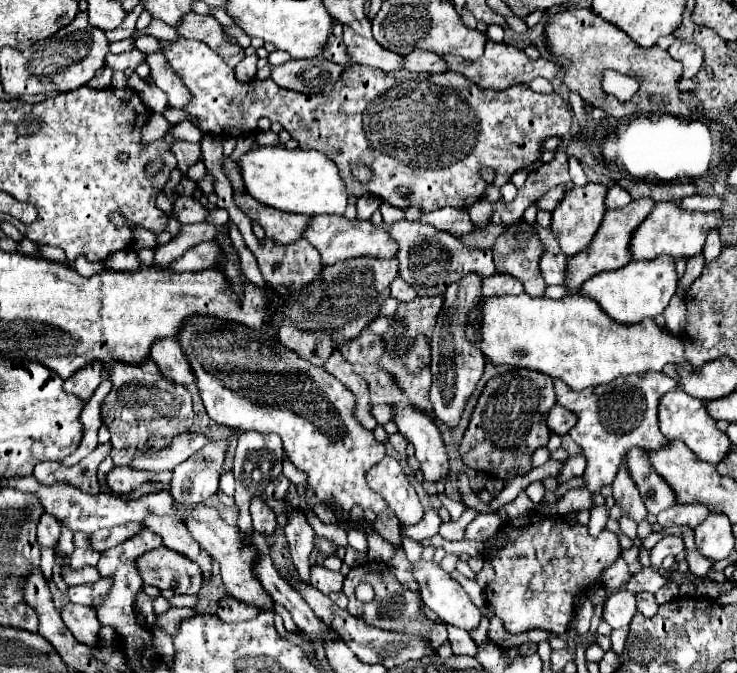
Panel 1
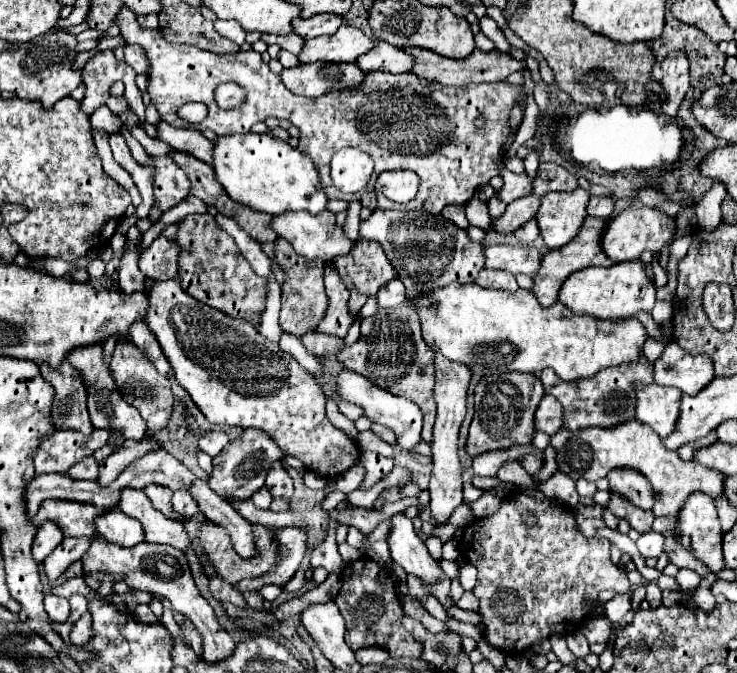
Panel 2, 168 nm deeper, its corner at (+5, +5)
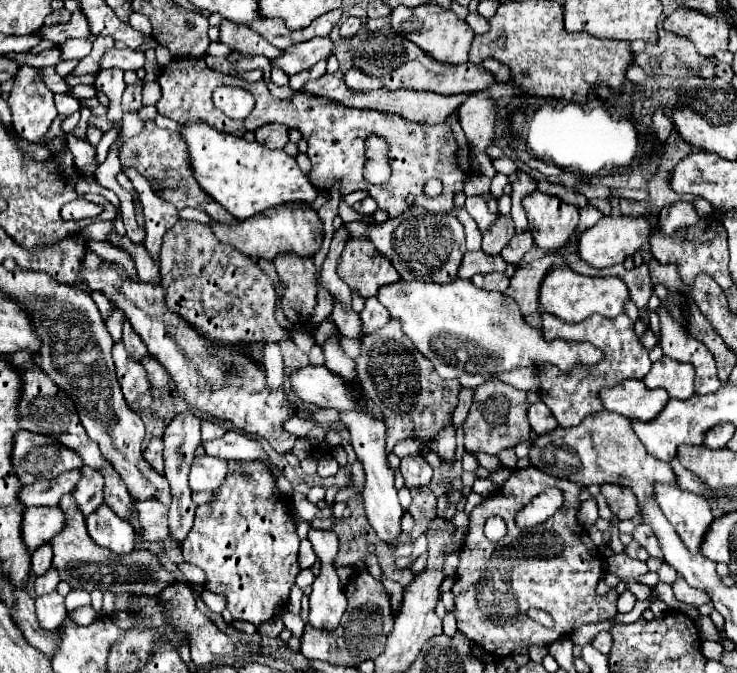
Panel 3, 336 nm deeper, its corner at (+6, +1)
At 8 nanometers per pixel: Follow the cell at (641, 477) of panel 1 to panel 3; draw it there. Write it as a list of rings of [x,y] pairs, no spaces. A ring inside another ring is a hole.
[[[617,483],[601,485],[601,495],[607,499],[613,515],[619,519],[639,517],[639,501],[629,487],[617,487]]]

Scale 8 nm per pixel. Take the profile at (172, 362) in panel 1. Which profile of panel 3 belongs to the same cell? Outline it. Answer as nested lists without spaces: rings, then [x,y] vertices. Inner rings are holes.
[[[129,321],[123,323],[123,343],[125,343],[125,349],[129,351],[129,355],[137,361],[143,361],[145,357],[151,357],[145,343],[141,341],[141,337],[135,333],[135,329],[131,327]]]

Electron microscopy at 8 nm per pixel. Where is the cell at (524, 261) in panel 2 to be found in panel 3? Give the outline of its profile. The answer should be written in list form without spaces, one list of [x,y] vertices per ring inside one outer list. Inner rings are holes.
[[[475,251],[475,253],[465,253],[465,259],[461,263],[461,279],[471,279],[477,273],[505,273],[507,261],[501,255],[485,255],[485,251]]]

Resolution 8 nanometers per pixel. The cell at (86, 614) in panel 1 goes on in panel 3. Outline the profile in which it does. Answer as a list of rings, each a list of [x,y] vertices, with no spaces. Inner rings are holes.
[[[49,593],[49,595],[43,595],[43,597],[37,597],[35,599],[35,607],[37,607],[37,619],[39,619],[39,625],[43,629],[57,629],[65,617],[67,617],[67,609],[65,609],[65,603],[63,603],[63,597],[59,593]]]

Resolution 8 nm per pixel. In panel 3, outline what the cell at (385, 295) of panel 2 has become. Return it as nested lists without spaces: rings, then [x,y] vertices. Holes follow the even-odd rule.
[[[369,297],[369,299],[365,301],[365,309],[363,309],[363,313],[361,313],[363,335],[381,329],[389,319],[391,319],[391,315],[389,315],[389,311],[379,303],[379,299],[377,299],[377,297]]]

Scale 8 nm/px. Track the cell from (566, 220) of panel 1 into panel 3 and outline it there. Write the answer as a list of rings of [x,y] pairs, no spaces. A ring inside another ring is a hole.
[[[535,191],[531,195],[527,195],[523,199],[523,207],[525,207],[525,213],[527,213],[527,219],[529,219],[529,229],[531,229],[531,235],[535,239],[535,245],[543,251],[549,251],[553,253],[553,249],[559,249],[563,245],[567,245],[569,237],[573,235],[575,227],[577,227],[577,221],[579,221],[579,207],[573,207],[553,195],[545,195],[541,191]]]

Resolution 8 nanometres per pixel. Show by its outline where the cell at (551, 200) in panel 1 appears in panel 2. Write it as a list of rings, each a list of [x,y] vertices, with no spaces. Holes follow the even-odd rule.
[[[528,195],[528,197],[516,199],[516,201],[508,203],[506,211],[498,219],[492,221],[492,227],[500,235],[514,233],[520,225],[524,225],[526,221],[534,219],[538,207],[540,207],[540,197],[536,197],[536,195]]]

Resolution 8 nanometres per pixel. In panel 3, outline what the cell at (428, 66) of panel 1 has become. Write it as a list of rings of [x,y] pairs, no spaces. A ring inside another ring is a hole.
[[[351,67],[345,73],[345,83],[351,91],[369,91],[369,89],[381,89],[383,83],[379,77],[375,75],[367,75],[363,73],[359,67]]]

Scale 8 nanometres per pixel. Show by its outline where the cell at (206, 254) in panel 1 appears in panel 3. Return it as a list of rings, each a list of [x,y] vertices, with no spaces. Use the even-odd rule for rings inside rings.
[[[117,231],[111,233],[109,237],[111,243],[115,245],[121,245],[125,251],[129,251],[129,255],[133,257],[135,265],[137,265],[137,271],[139,271],[139,279],[145,281],[145,283],[161,283],[161,269],[159,269],[159,261],[155,261],[147,249],[143,245],[137,245],[137,243],[131,243],[127,237],[121,237]]]

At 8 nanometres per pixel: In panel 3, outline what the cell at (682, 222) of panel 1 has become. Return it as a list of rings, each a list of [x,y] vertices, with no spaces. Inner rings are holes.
[[[645,215],[639,217],[603,217],[597,225],[593,225],[589,231],[583,231],[583,239],[579,235],[579,257],[589,263],[591,267],[605,269],[623,263],[627,257],[635,255],[645,243],[649,243],[653,233],[653,225]]]

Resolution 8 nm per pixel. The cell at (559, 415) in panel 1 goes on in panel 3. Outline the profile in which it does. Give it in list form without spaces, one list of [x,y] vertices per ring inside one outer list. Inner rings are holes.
[[[537,401],[529,407],[529,423],[535,435],[545,435],[557,427],[557,421],[553,419],[551,409],[543,401]]]

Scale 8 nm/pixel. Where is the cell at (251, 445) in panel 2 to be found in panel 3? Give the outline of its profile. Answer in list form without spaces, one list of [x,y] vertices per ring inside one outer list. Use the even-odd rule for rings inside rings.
[[[201,455],[193,459],[193,467],[189,471],[189,487],[191,491],[217,491],[229,475],[229,463],[219,457]]]

